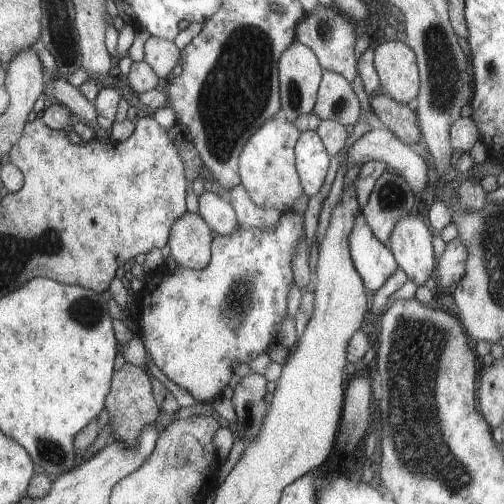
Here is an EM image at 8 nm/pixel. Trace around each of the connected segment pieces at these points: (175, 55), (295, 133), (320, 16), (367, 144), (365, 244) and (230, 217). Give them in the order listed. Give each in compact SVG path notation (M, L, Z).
M151 35L144 44L144 61L156 76L166 78L181 60L181 51L173 41Z
M280 115L268 120L252 134L244 146L238 165L241 186L248 190L252 202L260 207L274 208L280 214L294 212L294 202L303 194L303 184L295 166L295 146L301 136L300 130Z
M318 6L314 13L307 13L303 21L296 26L296 39L311 48L318 56L324 69L342 74L348 82L352 82L359 72L356 68L356 56L354 56L354 44L356 44L356 32L354 26L346 20L335 6Z
M382 128L382 130L372 129L370 132L364 134L345 155L345 162L350 162L350 165L360 162L364 164L368 161L382 162L388 171L396 172L408 184L410 191L414 195L422 195L428 184L428 170L431 167L426 159L418 156L412 148L402 143L390 129Z
M360 216L356 218L355 229L350 234L351 256L355 262L356 271L363 278L363 286L368 294L375 294L388 281L390 276L398 270L398 264L394 260L395 254L392 254L379 238L373 233L364 218Z
M204 192L199 197L199 214L208 222L217 235L230 235L237 230L239 222L235 209L214 192Z

